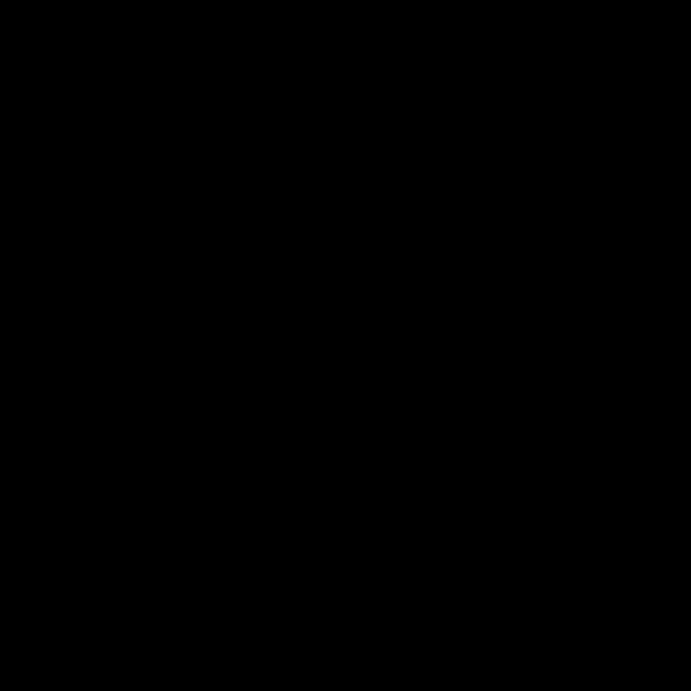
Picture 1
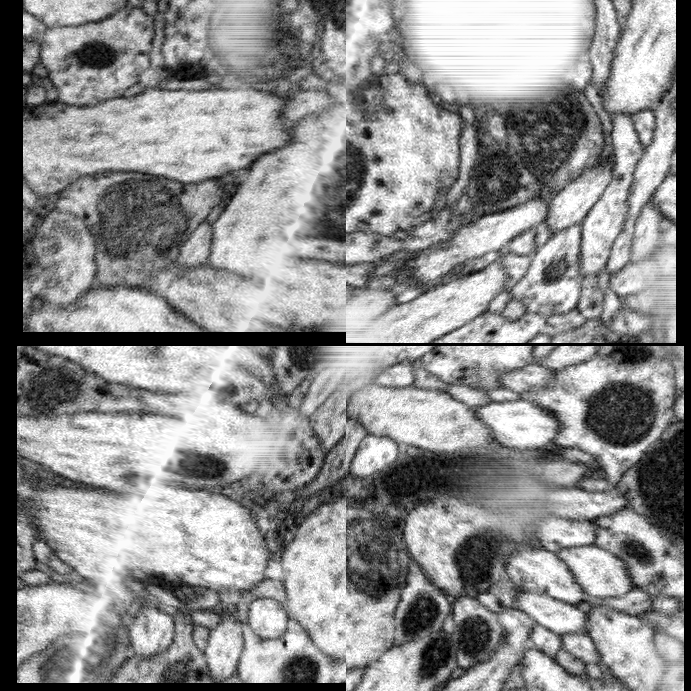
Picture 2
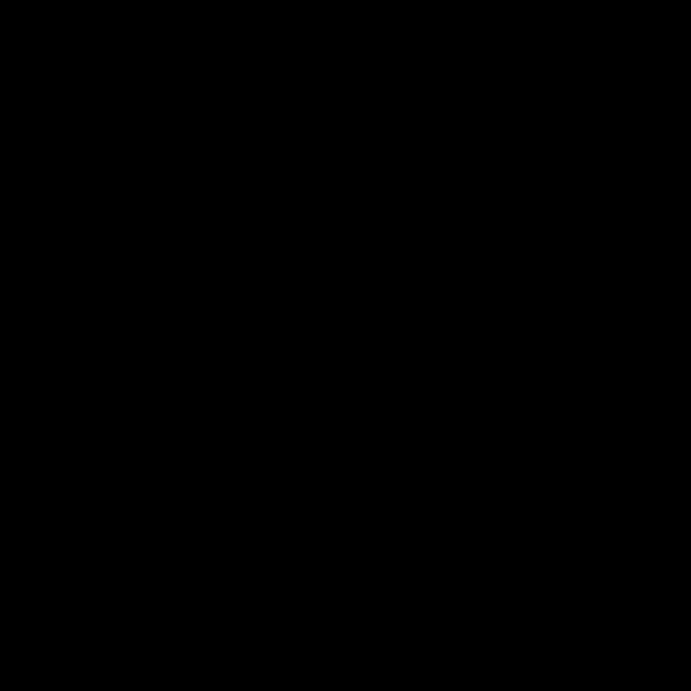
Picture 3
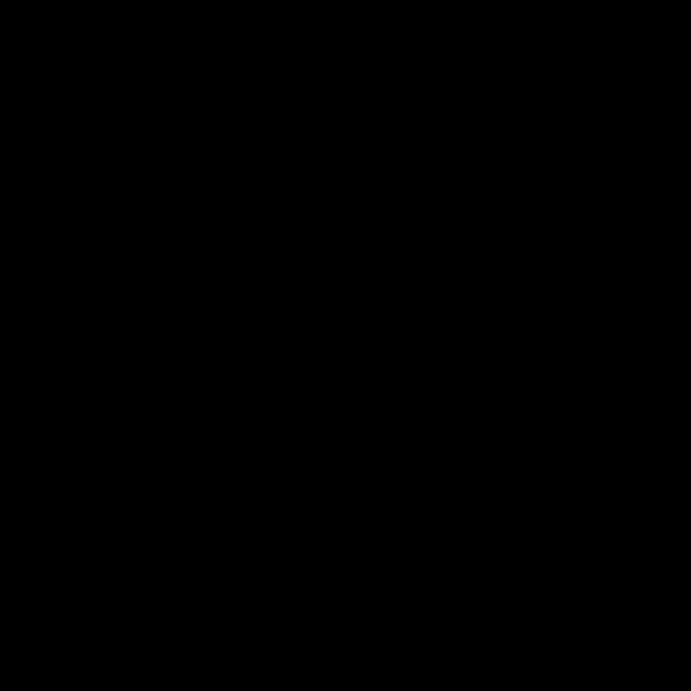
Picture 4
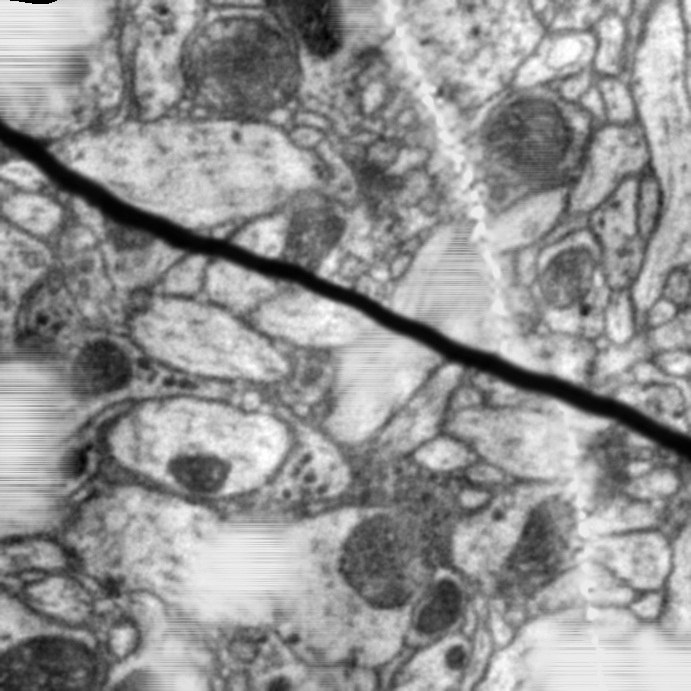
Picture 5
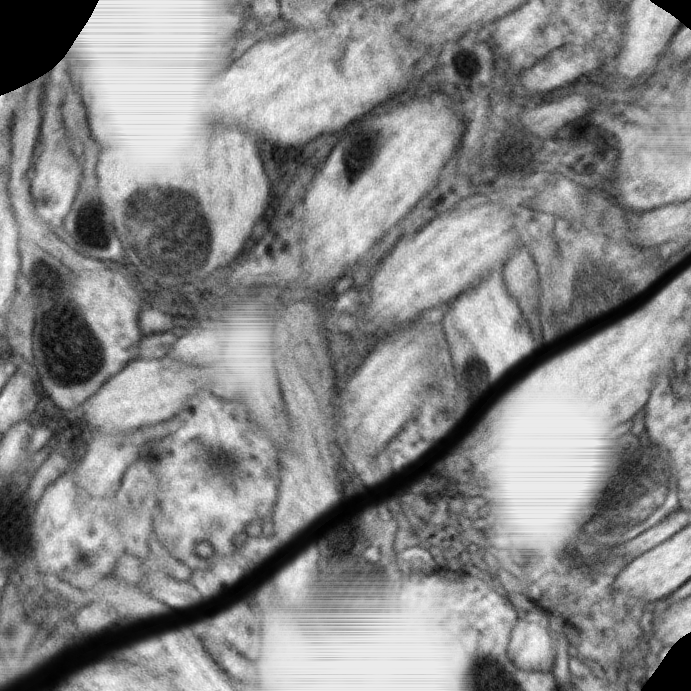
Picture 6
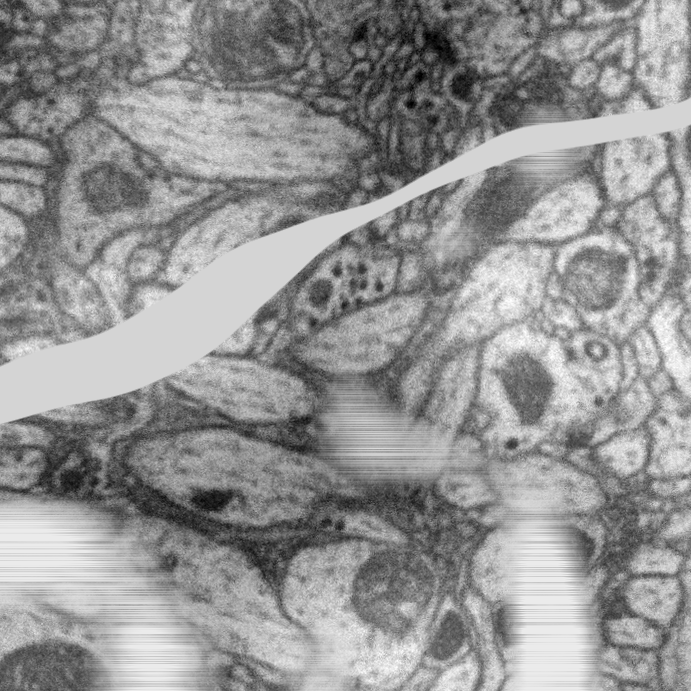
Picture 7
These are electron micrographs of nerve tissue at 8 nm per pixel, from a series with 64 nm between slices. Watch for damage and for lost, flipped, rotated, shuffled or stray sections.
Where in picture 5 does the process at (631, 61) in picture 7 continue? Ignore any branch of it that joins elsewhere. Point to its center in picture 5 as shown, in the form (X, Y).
(609, 59)

